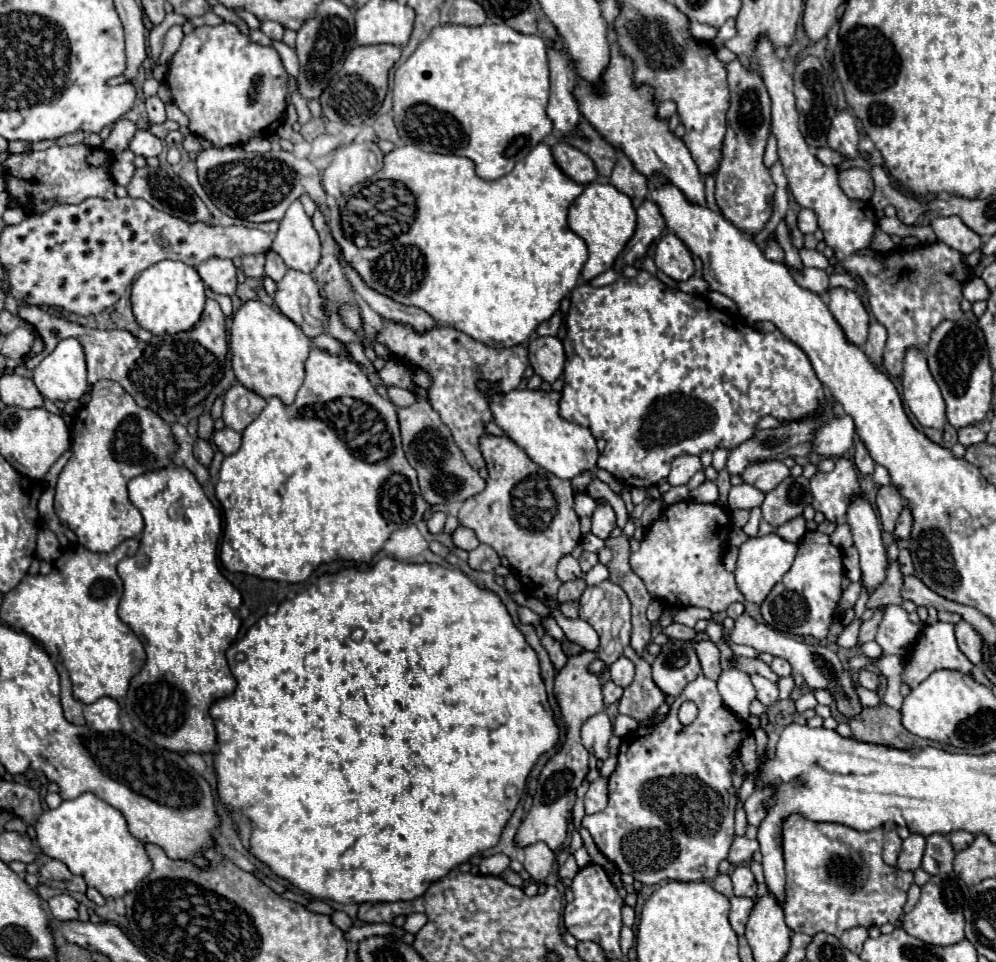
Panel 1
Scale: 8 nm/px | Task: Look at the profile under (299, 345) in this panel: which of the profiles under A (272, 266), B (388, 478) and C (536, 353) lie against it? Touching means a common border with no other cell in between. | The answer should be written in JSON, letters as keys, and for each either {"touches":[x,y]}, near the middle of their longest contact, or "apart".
{"A":"apart","B":{"touches":[299,388]},"C":"apart"}

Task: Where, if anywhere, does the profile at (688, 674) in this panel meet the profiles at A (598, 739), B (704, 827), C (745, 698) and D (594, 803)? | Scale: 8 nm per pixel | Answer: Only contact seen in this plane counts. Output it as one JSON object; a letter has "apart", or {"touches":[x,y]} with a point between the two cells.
{"A":"apart","B":{"touches":[687,684]},"C":"apart","D":"apart"}

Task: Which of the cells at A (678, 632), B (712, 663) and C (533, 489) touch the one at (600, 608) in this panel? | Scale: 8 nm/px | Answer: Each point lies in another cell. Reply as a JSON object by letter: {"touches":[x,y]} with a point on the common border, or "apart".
{"A":"apart","B":"apart","C":{"touches":[593,629]}}

